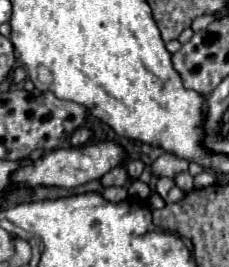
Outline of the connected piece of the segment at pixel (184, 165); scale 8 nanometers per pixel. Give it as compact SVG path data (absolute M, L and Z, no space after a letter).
M162 153L152 165L150 165L152 175L156 177L174 177L182 171L188 171L188 161L172 157L170 153Z

